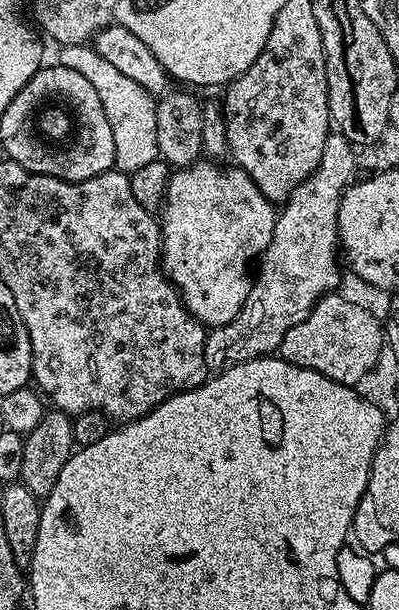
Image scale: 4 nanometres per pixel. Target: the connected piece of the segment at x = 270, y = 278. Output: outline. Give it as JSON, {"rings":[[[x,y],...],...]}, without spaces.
{"rings":[[[337,131],[330,132],[324,143],[324,155],[320,155],[320,163],[316,163],[316,171],[312,171],[312,175],[308,175],[308,179],[304,179],[304,183],[300,183],[300,187],[296,187],[296,191],[292,191],[292,195],[281,206],[272,231],[272,243],[268,243],[268,247],[257,262],[250,294],[244,307],[240,307],[240,315],[236,315],[232,323],[219,325],[207,332],[204,359],[206,368],[211,374],[222,373],[225,369],[257,357],[271,356],[280,347],[284,335],[288,335],[288,331],[296,327],[296,323],[308,319],[314,304],[323,295],[333,293],[339,288],[342,273],[338,270],[338,261],[340,265],[338,212],[346,186],[356,177],[354,153],[356,153],[355,146],[351,145],[345,135]]]}

